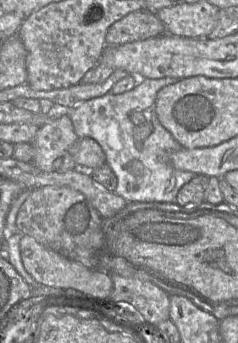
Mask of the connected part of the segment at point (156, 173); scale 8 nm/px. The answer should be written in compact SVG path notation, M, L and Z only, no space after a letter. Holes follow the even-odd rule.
M172 77L139 79L136 86L130 91L122 94L110 92L101 97L83 101L68 110L78 138L93 138L103 148L106 154L106 163L118 179L115 192L127 202L176 203L180 189L195 176L192 172L175 169L165 160L168 154L183 147L161 125L153 110L157 93L163 87L176 81L177 79ZM135 110L151 110L153 131L144 141L135 141L133 135L135 125L131 121L131 113ZM134 160L138 160L144 165L143 174L135 174L131 171L131 162Z

